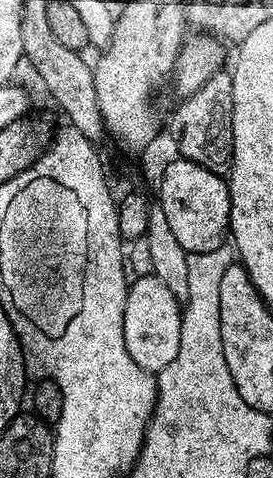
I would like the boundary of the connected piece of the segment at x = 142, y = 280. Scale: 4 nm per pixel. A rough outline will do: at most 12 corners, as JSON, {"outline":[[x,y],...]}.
{"outline":[[152,273],[128,284],[127,353],[160,373],[179,349],[182,304]]}

